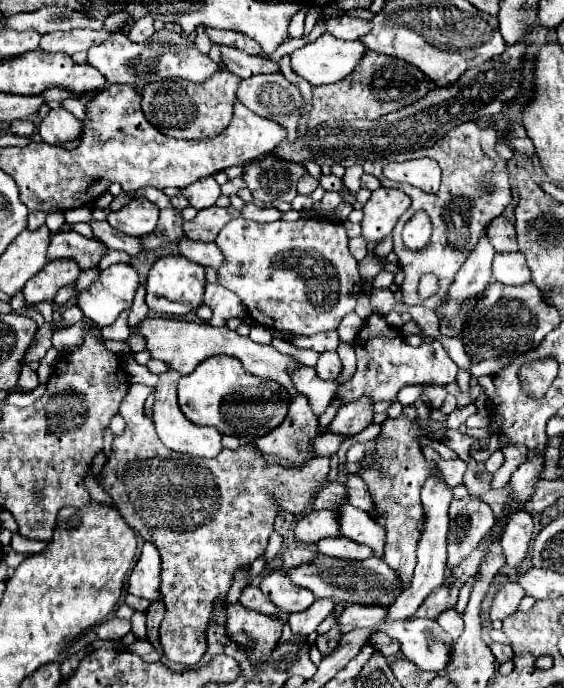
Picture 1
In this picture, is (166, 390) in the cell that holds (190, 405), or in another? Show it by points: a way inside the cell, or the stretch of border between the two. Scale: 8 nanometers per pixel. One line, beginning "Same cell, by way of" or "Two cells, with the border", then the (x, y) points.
Two cells, with the border (182, 375), (178, 382), (177, 395), (178, 404), (184, 416), (194, 422), (194, 424), (217, 428), (223, 435)

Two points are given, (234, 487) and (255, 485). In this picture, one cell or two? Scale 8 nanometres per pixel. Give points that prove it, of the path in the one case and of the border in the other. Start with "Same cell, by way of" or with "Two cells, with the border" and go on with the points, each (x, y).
Same cell, by way of (245, 484)

